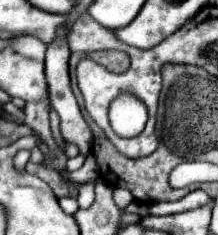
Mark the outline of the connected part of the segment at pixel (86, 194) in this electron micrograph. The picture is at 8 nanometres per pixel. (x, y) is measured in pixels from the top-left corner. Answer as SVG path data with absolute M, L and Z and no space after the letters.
M88 181L78 193L78 205L80 209L84 209L84 207L90 207L92 201L94 201L94 181Z

